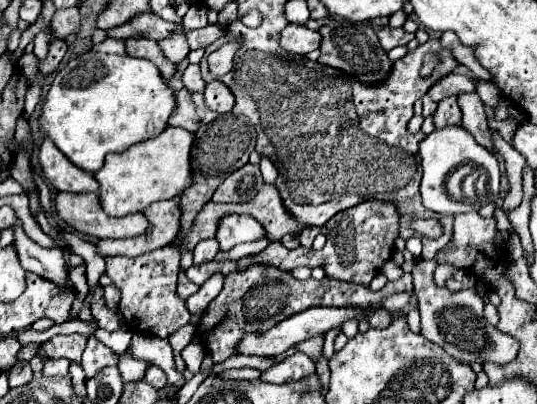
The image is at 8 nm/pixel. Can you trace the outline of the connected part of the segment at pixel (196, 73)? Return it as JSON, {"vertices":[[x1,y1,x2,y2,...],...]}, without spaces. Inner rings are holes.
{"vertices":[[189,65,183,73,183,83,187,85,189,91,199,91,203,93,205,89,205,81,201,79,201,71,199,71,199,65]]}

